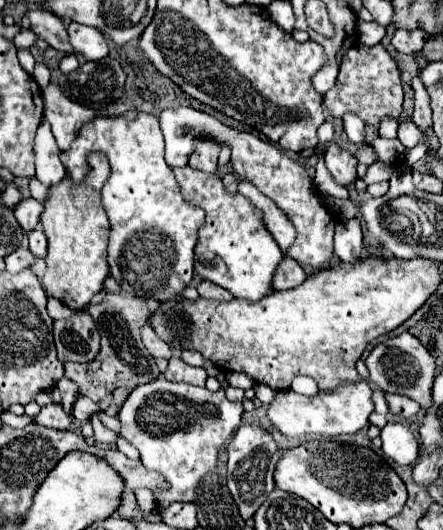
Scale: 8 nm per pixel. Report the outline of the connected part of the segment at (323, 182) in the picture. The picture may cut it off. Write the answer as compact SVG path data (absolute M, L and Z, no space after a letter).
M319 154L319 160L317 160L315 188L317 188L317 192L321 192L321 194L329 194L329 196L333 196L333 198L349 198L347 188L345 188L345 186L339 186L339 184L335 182L335 178L331 178L331 172L327 172L321 154Z

